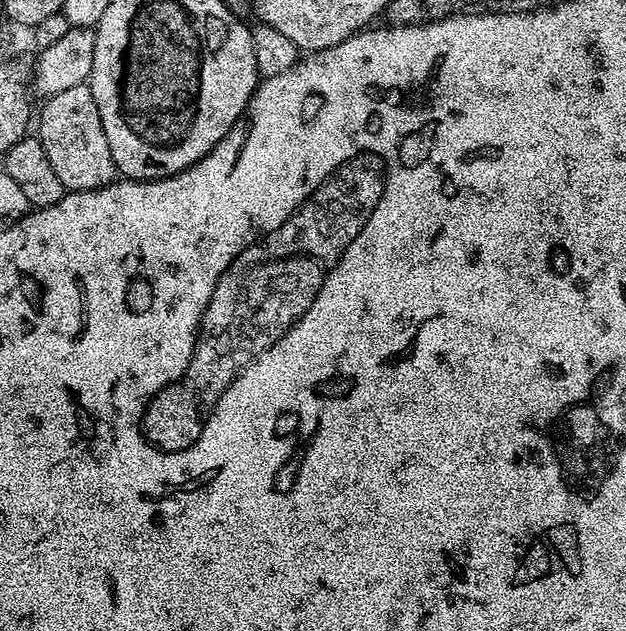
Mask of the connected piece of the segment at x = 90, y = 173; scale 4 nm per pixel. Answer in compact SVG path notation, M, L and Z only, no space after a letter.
M88 84L62 89L62 93L47 96L46 102L48 104L38 111L38 138L65 192L89 191L113 182L118 172L114 157L110 157L110 145L106 141L106 129L102 129L102 117L98 117L98 105L94 105L94 93L90 93Z

